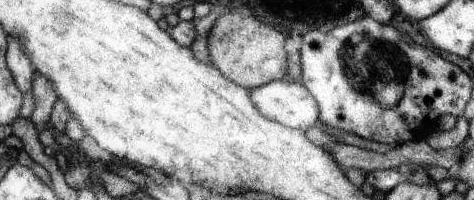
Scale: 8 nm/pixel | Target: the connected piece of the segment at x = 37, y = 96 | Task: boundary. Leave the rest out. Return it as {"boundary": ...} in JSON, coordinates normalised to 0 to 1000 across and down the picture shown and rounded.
{"boundary":[[[84,355],[70,370],[65,450],[74,500],[74,545],[68,555],[63,600],[80,655],[89,655],[103,635],[105,575],[122,485],[101,385]]]}

